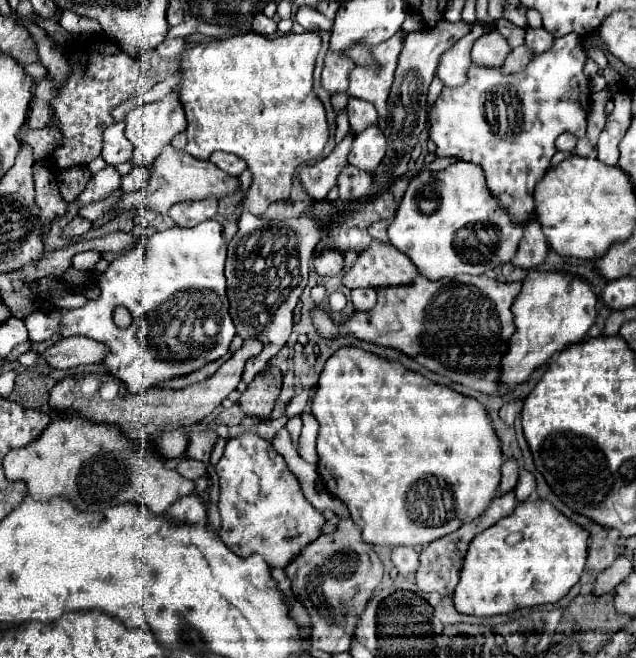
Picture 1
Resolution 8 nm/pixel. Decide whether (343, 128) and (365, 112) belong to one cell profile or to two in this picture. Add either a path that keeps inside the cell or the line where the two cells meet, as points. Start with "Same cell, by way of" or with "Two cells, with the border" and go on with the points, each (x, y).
Two cells, with the border (347, 108), (351, 132)

